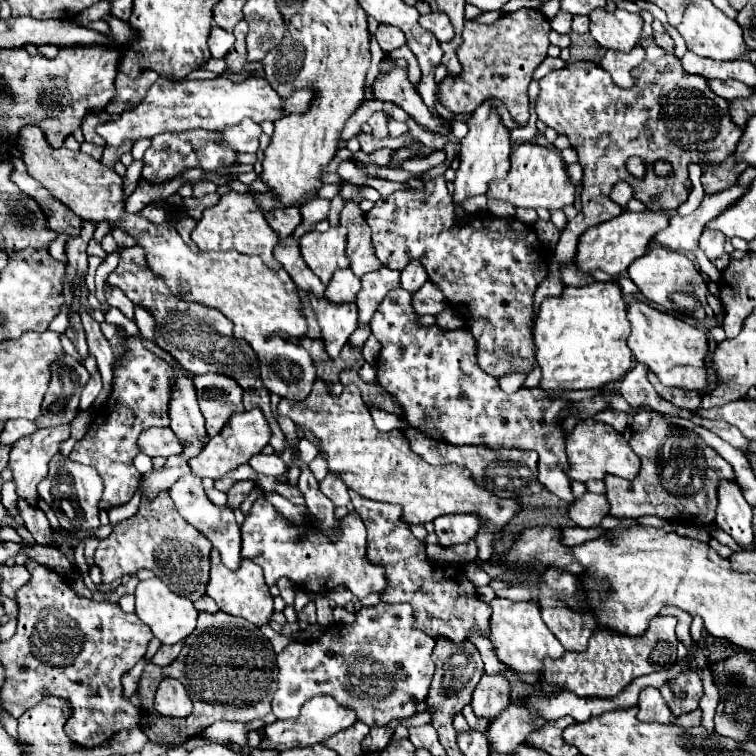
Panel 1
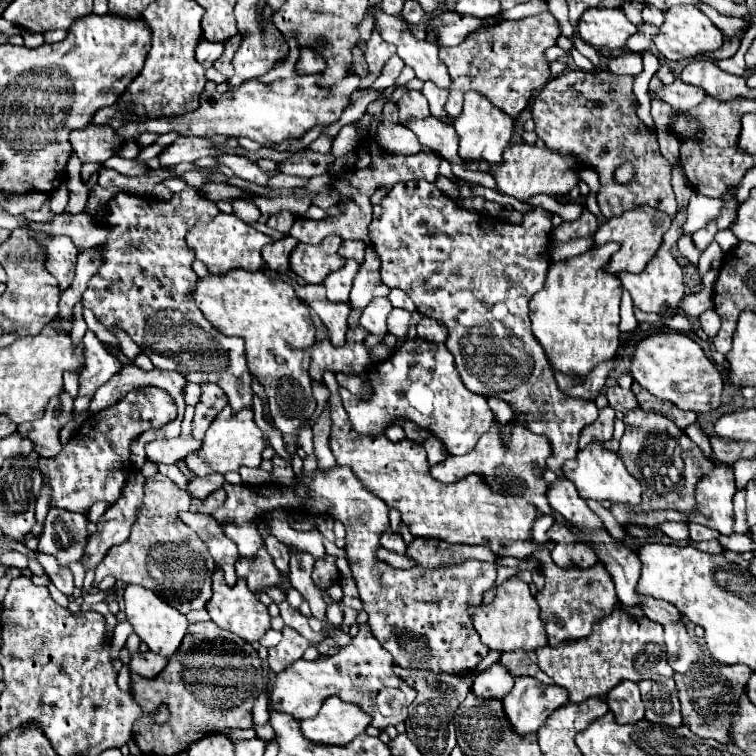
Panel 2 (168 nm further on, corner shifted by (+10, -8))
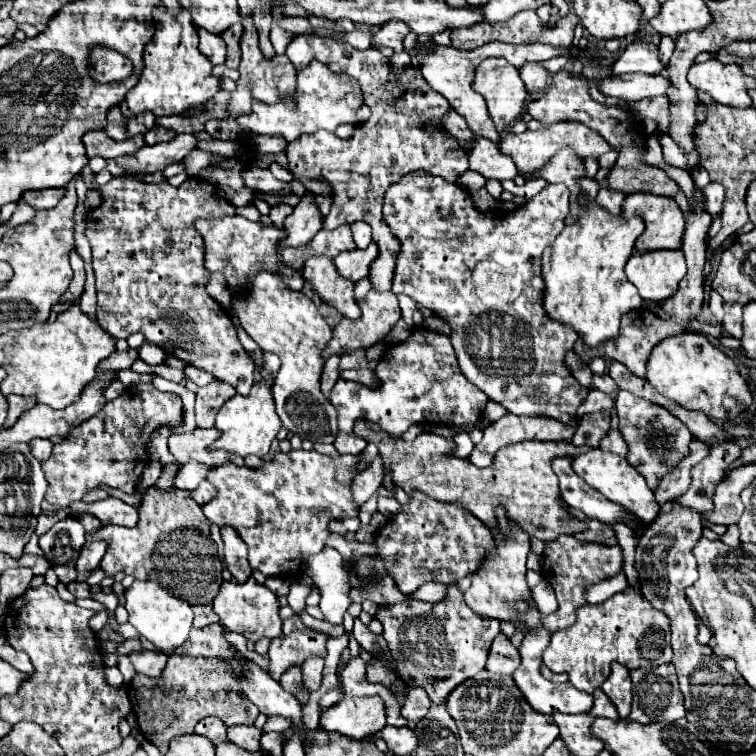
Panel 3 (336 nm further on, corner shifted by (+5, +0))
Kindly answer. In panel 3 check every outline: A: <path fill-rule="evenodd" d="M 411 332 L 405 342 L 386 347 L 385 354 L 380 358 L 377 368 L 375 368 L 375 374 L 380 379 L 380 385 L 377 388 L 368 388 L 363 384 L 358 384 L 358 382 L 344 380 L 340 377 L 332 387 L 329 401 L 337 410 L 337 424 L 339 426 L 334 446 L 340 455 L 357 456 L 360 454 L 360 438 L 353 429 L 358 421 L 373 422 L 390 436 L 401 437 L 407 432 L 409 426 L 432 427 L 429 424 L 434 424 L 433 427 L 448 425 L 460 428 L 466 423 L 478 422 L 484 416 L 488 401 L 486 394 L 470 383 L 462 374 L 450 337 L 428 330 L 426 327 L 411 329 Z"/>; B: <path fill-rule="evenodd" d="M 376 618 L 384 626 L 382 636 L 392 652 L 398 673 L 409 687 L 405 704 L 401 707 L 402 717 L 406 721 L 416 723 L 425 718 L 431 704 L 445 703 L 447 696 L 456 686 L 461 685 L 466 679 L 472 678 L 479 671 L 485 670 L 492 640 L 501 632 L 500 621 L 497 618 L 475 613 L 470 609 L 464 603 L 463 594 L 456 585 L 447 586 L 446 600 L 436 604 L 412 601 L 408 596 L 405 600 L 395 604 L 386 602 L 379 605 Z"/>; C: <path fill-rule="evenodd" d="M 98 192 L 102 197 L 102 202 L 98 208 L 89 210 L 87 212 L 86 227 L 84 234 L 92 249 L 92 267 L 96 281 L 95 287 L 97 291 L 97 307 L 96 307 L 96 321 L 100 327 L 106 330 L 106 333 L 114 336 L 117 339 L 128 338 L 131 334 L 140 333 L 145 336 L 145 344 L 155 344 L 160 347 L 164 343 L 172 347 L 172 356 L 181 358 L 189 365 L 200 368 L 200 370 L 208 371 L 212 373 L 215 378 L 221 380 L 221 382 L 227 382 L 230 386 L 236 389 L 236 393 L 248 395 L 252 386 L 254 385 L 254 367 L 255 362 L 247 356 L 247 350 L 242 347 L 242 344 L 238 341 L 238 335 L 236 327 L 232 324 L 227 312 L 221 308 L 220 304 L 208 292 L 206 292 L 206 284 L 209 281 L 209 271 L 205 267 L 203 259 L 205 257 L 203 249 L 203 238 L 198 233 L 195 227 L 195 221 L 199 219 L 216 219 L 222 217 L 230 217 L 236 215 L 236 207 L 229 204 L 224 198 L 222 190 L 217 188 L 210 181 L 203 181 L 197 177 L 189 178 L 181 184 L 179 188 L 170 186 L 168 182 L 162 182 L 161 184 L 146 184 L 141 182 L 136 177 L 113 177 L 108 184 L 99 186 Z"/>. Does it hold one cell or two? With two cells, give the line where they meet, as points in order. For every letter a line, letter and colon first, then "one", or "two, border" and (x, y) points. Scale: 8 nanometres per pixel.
A: one
B: two, border (409, 687), (418, 686), (422, 688), (431, 703)
C: one

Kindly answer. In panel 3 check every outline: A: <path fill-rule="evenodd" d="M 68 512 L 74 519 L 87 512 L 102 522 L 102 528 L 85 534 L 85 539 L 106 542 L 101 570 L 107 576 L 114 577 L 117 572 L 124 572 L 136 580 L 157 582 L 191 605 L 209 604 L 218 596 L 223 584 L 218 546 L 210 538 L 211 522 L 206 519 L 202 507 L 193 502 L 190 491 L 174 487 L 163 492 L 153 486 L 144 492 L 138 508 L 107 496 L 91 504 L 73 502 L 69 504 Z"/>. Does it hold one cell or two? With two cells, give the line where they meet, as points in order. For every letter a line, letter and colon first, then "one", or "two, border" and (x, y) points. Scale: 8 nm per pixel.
A: two, border (137, 508), (138, 519), (131, 527), (116, 524), (102, 525)

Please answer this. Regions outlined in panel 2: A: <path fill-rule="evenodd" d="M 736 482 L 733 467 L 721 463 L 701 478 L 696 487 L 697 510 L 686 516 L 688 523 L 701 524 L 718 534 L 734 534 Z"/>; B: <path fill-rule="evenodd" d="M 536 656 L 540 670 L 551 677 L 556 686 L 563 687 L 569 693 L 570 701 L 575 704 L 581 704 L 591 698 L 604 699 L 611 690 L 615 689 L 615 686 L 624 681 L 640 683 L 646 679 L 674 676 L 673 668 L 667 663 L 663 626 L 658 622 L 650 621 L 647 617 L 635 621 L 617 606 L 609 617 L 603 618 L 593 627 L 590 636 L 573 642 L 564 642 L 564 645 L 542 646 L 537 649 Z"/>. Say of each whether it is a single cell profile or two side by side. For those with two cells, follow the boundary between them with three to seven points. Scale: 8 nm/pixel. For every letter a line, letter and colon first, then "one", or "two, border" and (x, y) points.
A: one
B: one

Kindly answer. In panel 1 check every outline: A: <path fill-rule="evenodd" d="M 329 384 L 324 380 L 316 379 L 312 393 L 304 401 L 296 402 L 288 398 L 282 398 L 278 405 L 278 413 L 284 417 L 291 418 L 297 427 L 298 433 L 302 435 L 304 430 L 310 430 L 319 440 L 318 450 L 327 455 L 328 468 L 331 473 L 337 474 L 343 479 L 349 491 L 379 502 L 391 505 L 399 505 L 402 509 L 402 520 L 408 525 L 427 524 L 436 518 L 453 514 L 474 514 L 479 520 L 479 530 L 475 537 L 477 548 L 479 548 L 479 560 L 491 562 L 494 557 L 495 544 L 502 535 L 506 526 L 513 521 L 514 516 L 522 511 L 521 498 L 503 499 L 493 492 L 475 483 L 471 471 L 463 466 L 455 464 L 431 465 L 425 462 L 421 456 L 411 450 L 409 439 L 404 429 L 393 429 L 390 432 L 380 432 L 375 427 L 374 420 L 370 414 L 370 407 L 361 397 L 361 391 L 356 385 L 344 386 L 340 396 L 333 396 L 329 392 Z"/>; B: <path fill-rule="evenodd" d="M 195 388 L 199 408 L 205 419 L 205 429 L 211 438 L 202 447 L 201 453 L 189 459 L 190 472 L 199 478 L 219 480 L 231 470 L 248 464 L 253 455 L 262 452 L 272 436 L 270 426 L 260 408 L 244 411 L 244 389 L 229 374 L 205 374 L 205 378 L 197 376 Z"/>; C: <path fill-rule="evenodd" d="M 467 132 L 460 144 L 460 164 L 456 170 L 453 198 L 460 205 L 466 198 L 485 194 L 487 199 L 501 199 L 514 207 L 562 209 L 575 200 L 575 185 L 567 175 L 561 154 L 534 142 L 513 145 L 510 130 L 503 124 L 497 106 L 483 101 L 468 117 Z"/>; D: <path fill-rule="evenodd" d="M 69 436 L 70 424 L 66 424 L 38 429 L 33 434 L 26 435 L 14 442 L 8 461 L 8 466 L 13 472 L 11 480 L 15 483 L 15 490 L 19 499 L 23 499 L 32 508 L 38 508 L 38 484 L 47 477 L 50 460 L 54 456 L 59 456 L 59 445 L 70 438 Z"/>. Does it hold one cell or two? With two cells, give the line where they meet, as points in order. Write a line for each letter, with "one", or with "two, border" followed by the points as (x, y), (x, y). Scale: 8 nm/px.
A: one
B: two, border (244, 411), (233, 413), (224, 423), (219, 433), (211, 437)
C: two, border (513, 145), (506, 175), (494, 178), (489, 183), (486, 194)
D: one

